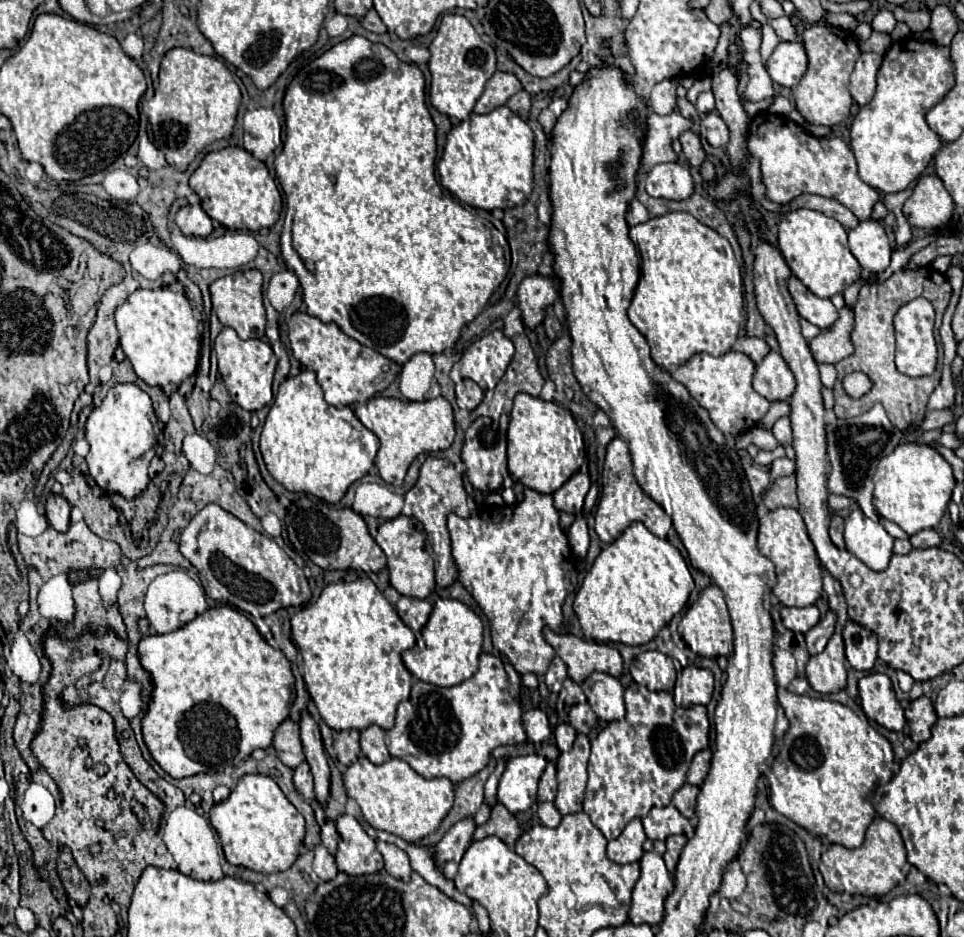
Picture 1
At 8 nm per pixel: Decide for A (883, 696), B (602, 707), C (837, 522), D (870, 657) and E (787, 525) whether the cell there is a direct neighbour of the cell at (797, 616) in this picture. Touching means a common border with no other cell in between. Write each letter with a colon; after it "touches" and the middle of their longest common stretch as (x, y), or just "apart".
A: apart
B: apart
C: apart
D: apart
E: touches (798, 606)

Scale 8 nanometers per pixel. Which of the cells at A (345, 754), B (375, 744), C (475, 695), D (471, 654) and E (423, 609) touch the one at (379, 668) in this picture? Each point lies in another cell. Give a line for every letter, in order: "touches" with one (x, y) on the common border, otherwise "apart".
A: touches (347, 729)
B: touches (376, 724)
C: touches (398, 705)
D: touches (403, 661)
E: touches (401, 619)

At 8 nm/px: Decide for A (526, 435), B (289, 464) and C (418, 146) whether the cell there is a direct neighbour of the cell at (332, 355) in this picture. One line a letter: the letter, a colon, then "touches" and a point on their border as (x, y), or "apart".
A: apart
B: touches (323, 392)
C: touches (352, 337)

